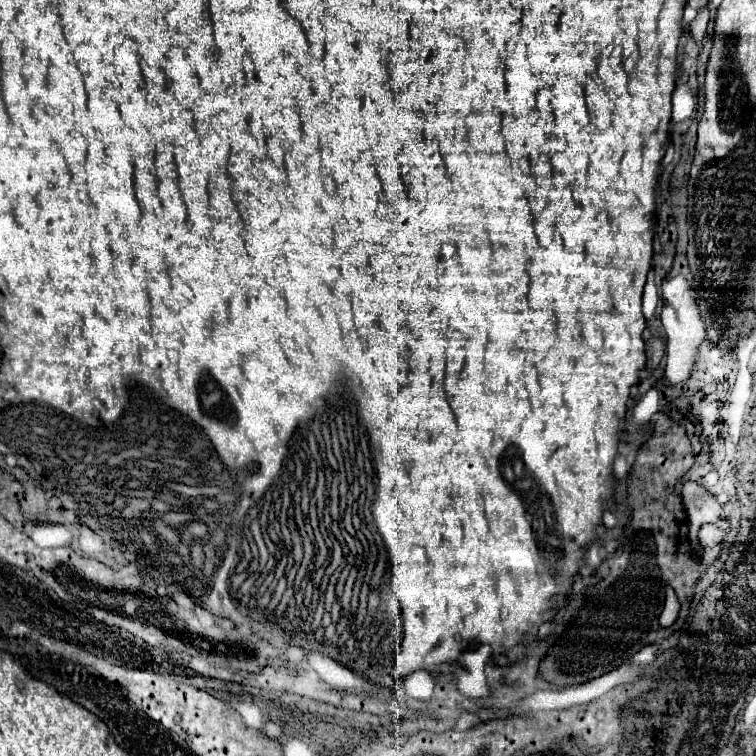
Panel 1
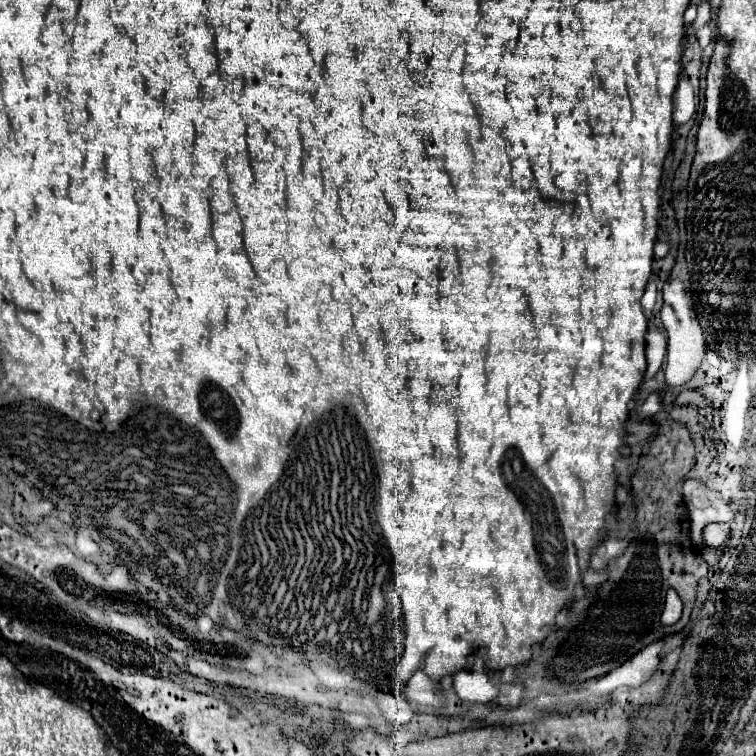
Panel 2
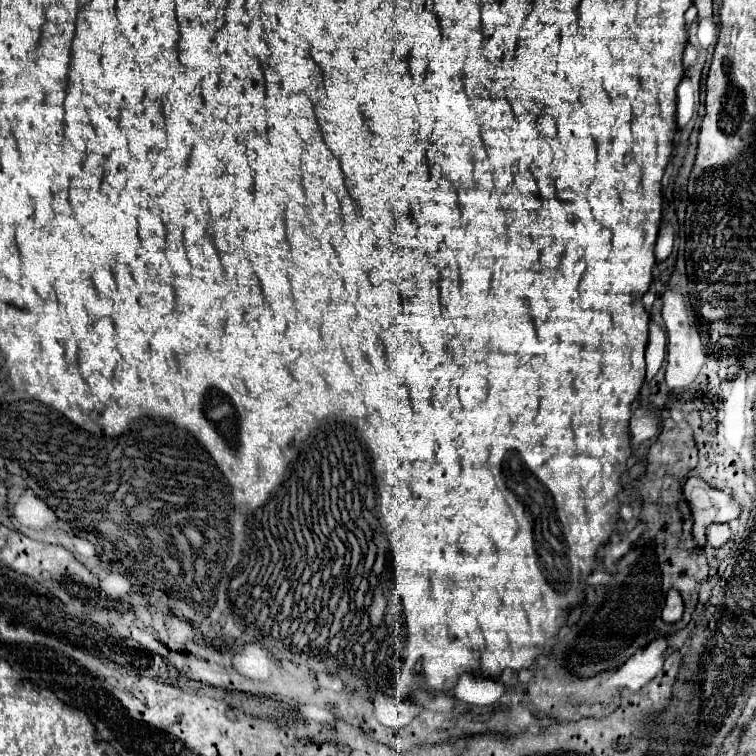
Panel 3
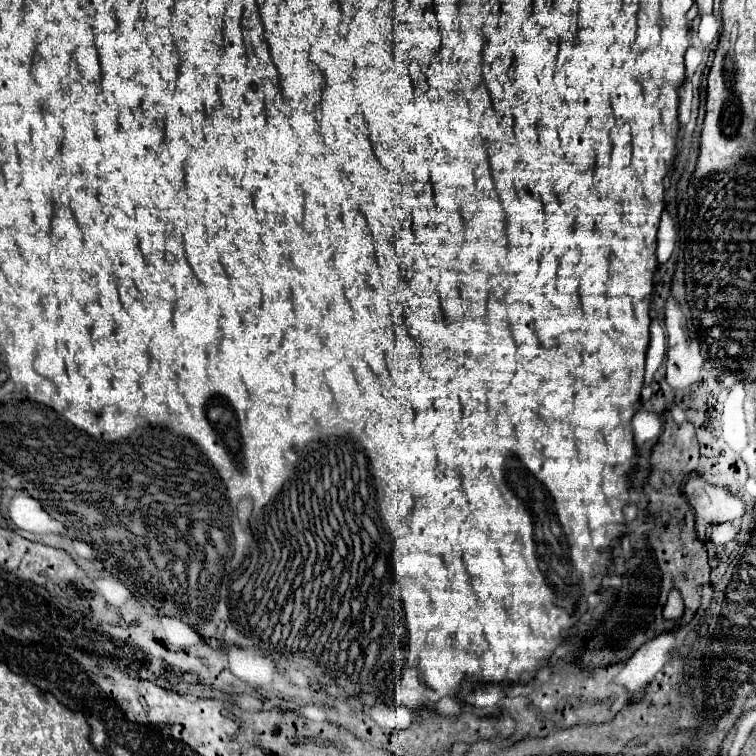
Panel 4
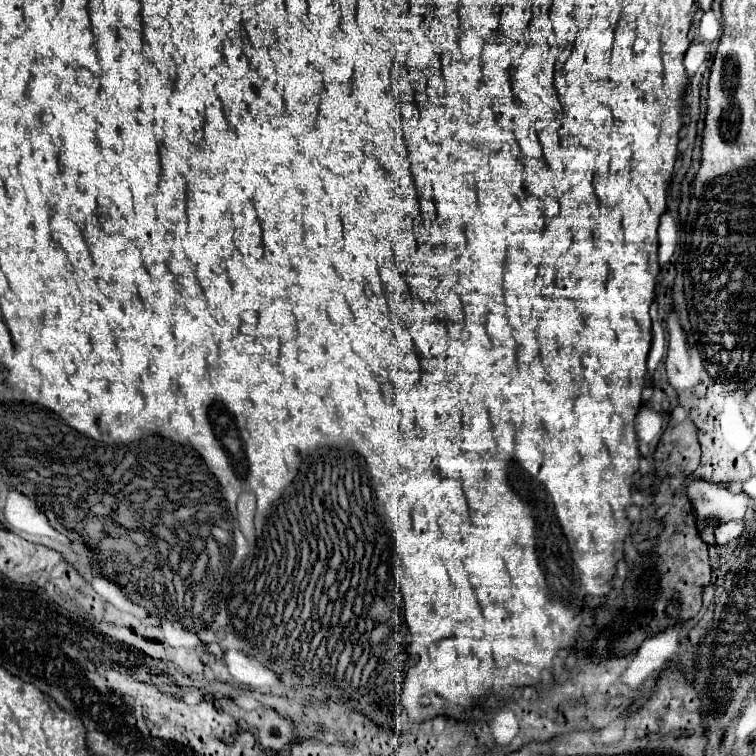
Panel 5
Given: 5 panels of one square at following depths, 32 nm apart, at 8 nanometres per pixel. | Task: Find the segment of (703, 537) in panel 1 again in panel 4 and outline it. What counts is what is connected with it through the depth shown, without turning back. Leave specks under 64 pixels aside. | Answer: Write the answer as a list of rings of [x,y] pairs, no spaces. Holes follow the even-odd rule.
[[[728,522],[728,524],[712,524],[712,526],[708,528],[708,534],[710,534],[714,546],[722,546],[722,544],[726,544],[728,540],[732,540],[732,538],[738,534],[738,530],[740,530],[740,528],[738,528],[736,524],[732,524],[732,522]]]

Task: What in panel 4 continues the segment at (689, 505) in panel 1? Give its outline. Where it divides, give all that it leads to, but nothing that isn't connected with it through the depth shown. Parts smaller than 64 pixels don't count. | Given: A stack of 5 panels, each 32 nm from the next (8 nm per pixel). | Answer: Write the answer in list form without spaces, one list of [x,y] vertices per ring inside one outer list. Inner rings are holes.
[[[700,476],[688,480],[686,498],[696,512],[696,532],[700,540],[704,540],[706,526],[738,520],[746,512],[746,506],[738,496],[704,482]]]

